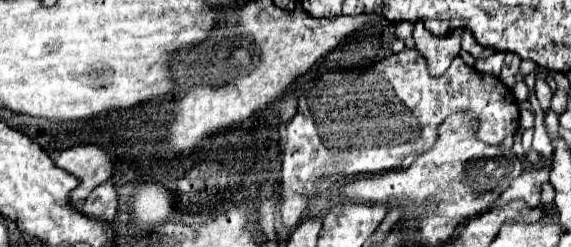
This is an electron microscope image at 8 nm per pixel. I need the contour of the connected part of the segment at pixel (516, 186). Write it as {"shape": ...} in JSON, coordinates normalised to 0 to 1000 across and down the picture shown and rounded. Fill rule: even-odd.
{"shape":[[[960,672],[918,688],[918,704],[897,729],[893,761],[876,794],[876,810],[862,826],[862,842],[879,842],[900,810],[918,810],[925,842],[939,842],[946,826],[946,753],[960,737],[960,696],[963,696]]]}

